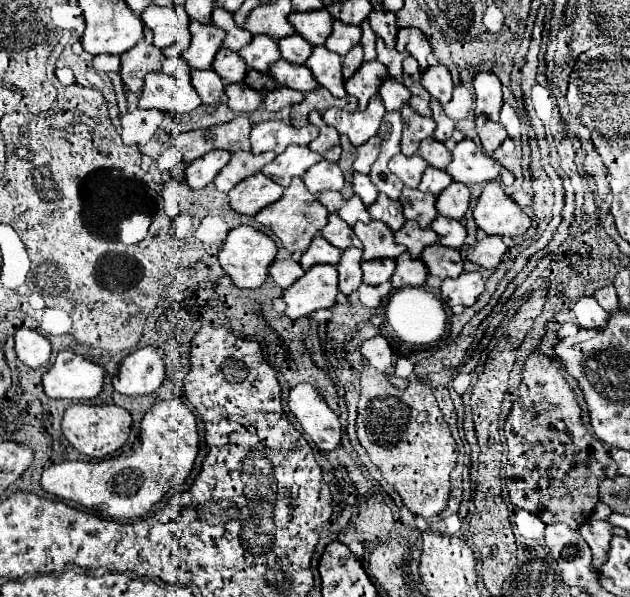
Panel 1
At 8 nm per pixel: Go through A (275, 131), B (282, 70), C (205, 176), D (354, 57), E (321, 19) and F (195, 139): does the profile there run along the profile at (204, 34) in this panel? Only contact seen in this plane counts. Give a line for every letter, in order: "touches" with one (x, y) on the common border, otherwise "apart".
A: apart
B: apart
C: apart
D: apart
E: apart
F: apart

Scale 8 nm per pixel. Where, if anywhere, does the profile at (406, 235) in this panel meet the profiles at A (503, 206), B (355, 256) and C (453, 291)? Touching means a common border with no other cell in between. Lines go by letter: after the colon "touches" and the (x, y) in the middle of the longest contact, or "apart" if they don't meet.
A: apart
B: apart
C: apart

